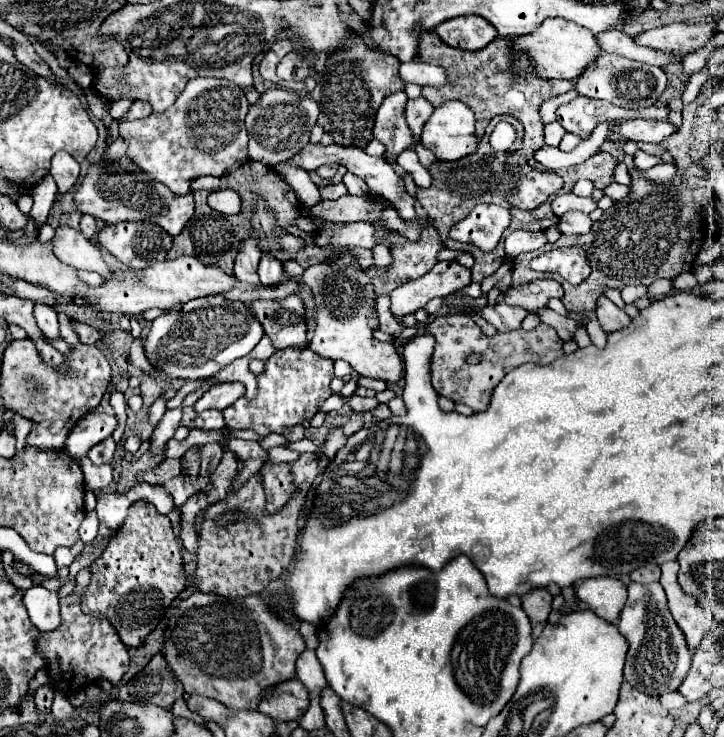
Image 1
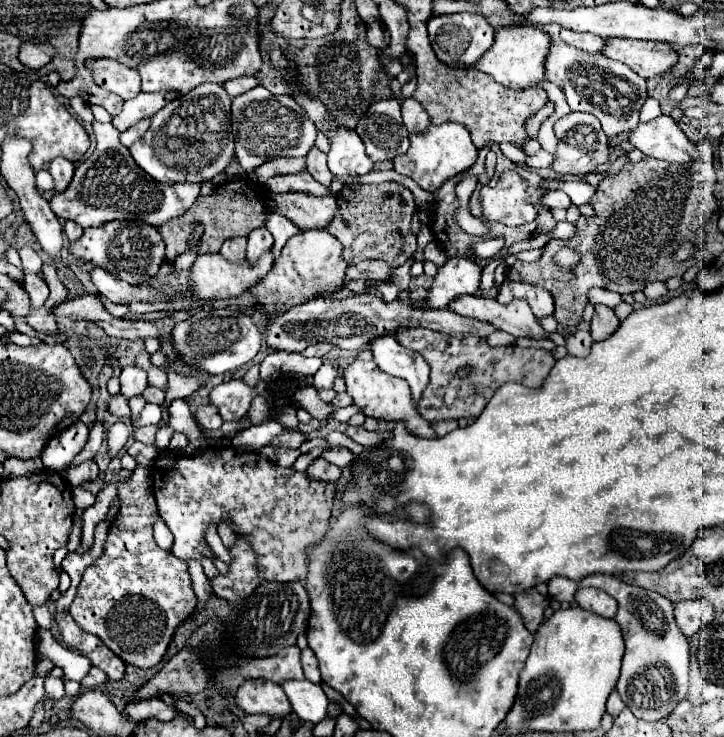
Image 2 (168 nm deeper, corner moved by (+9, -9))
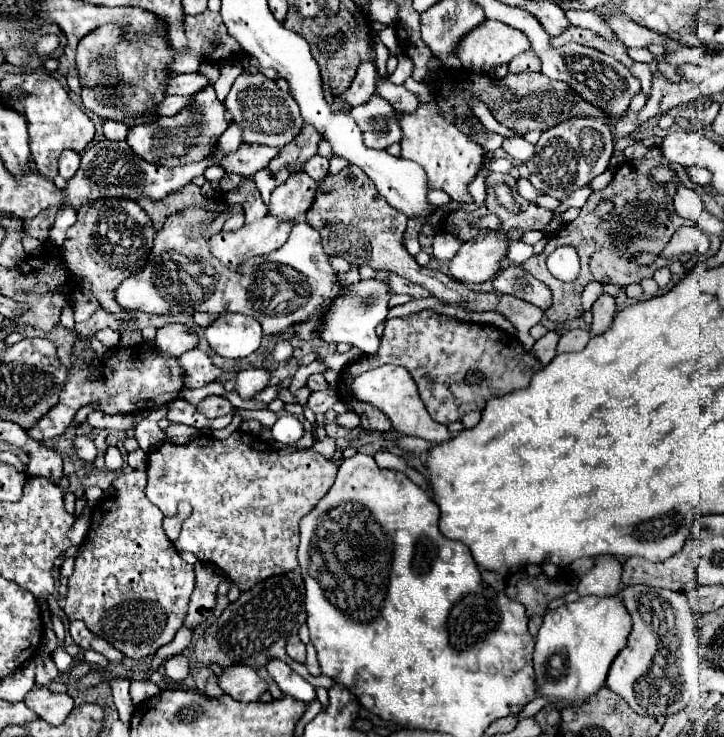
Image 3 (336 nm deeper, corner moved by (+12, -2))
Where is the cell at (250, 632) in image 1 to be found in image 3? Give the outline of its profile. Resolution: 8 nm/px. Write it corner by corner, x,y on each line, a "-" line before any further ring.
288,637
288,641
286,641
286,653
294,661
298,661
298,663
306,661
306,645
298,637

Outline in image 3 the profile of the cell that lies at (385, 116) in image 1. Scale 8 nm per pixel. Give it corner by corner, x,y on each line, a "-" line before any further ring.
372,95
366,105
354,107
350,111
350,117
360,127
364,143
372,149
386,149
402,137
402,129
392,105
378,95

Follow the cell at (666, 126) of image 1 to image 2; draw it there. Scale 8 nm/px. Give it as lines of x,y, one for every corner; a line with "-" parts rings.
657,116
647,124
639,124
629,132
629,142
645,156
667,162
683,164
699,158
697,148
671,116

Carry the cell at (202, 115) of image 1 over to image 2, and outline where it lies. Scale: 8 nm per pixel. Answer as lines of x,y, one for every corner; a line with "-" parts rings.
201,84
191,92
183,94
165,104
153,118
149,130
129,148
137,166
147,172
153,180
171,186
179,182
209,182
219,172
225,172
235,156
233,136
231,136
231,98
219,84

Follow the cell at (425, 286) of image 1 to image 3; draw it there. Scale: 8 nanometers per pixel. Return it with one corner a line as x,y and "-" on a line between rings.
488,231
466,241
450,263
452,277
468,283
484,283
498,275
500,261
508,255
508,247
522,239
522,231

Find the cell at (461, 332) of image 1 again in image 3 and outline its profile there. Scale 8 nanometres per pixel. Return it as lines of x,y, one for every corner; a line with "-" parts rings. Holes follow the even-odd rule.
430,309
406,317
388,319
376,355
362,355
360,359
352,361
342,371
338,383
338,395
346,403
346,407
360,417
360,427
366,431
380,431
380,433
393,430
390,420
380,409
374,409
374,405
356,401
356,397
352,397
350,383
352,377
358,377
368,369
382,365
400,365
408,369
408,373
414,377
420,389
420,397
424,397
428,413
432,415
434,421
444,425
460,421
470,411
482,411
486,403
494,397
502,397
516,389
524,389
534,377
534,373
542,367
534,355
524,351
516,335
506,333
494,325
466,323
444,317
-
470,375
478,383
472,385
472,379
468,383

